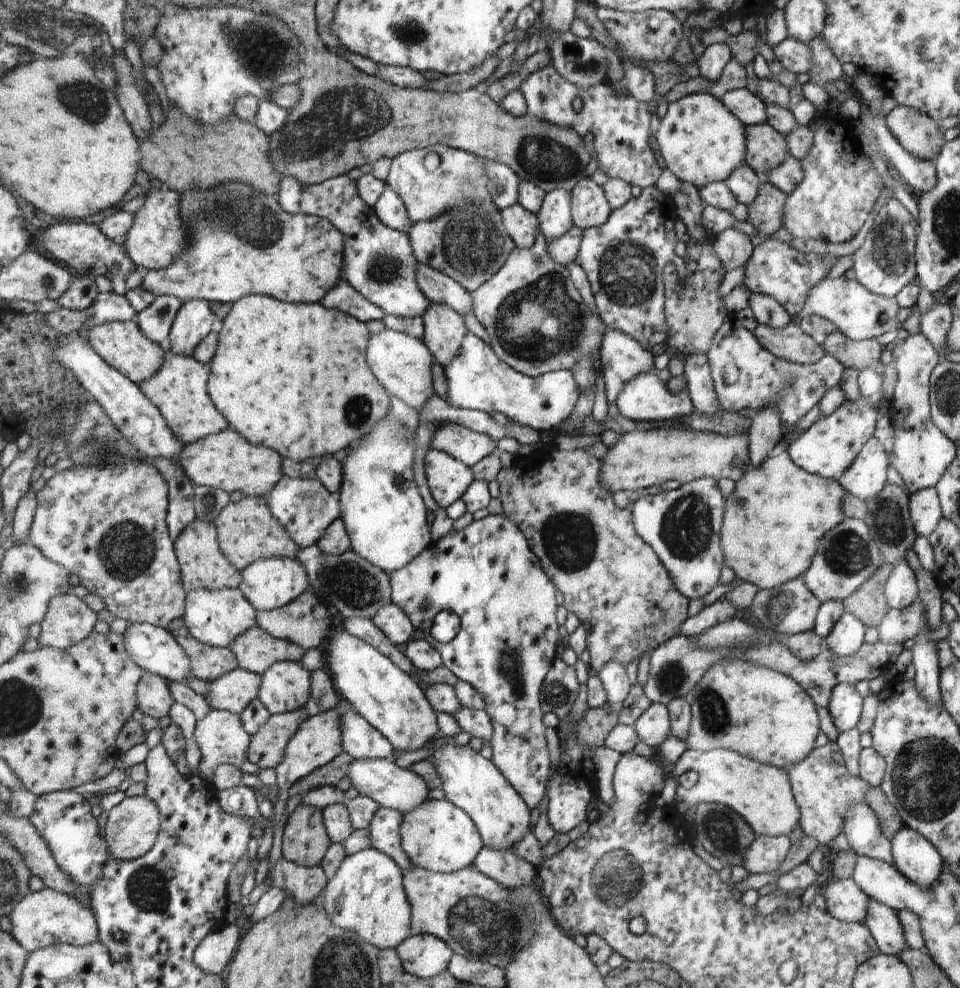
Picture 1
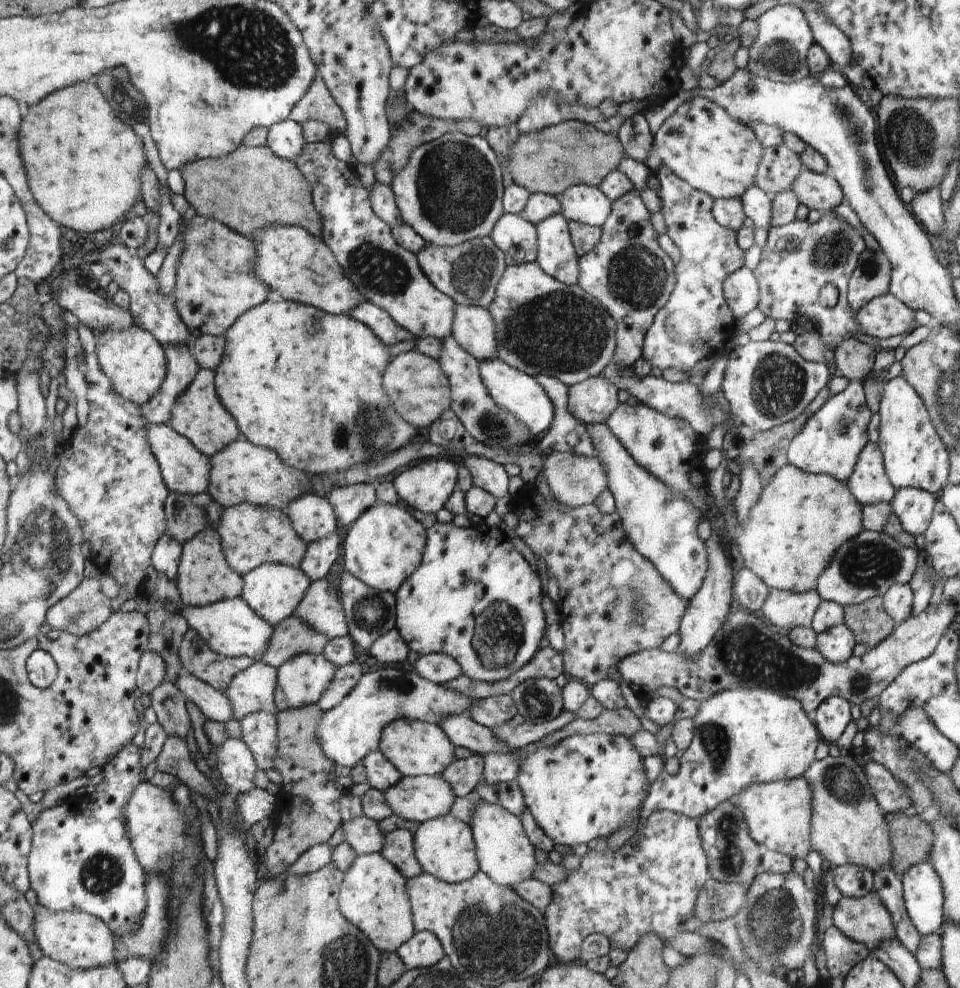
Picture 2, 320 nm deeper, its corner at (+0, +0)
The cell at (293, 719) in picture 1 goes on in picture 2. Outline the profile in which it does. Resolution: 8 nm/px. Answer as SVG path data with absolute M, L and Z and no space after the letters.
M317 705L282 710L277 713L276 758L274 769L284 781L284 792L290 798L290 808L278 818L272 842L266 850L263 865L268 870L267 877L276 877L286 872L306 850L327 843L341 826L338 798L342 792L330 780L337 765L323 752L318 729L323 719L323 710Z

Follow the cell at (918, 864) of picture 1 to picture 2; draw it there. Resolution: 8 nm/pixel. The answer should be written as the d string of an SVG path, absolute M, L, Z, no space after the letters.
M930 861L910 866L901 875L904 903L912 925L922 935L938 933L944 924L942 878Z

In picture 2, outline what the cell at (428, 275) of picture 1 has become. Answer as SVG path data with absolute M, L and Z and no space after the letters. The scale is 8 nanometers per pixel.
M456 304L451 336L478 362L496 355L495 322L486 308Z

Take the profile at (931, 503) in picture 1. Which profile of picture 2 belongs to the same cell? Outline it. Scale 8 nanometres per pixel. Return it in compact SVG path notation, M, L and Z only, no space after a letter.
M903 487L896 490L890 506L900 519L902 529L916 538L930 527L936 502L930 492Z

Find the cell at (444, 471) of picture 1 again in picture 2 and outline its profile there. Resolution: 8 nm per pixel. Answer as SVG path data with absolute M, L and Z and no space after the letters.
M433 458L400 472L393 482L400 502L408 504L413 510L436 515L439 510L446 508L447 501L455 493L459 482L458 476L459 463L455 459Z

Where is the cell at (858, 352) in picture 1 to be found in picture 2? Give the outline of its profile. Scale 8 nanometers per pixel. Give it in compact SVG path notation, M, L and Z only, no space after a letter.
M846 338L836 348L834 366L839 375L849 381L860 380L865 382L875 367L878 350L857 339Z

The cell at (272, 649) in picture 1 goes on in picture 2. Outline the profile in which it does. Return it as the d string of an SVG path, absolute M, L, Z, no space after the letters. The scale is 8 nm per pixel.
M294 615L280 620L272 630L274 632L268 642L268 648L258 658L258 661L275 669L283 666L297 655L322 654L322 650L330 640L324 634L316 632L316 629L310 628L306 622L294 618Z

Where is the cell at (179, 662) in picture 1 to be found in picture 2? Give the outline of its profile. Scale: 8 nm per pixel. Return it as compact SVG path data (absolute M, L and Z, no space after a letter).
M186 672L180 678L178 686L202 710L207 719L224 724L233 719L234 709L226 693L212 688L212 684L204 682L196 674Z

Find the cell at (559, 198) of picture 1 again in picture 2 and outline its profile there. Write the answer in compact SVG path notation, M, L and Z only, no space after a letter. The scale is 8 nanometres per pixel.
M552 214L535 225L538 256L535 261L543 272L566 285L579 283L579 256L571 240L570 223L561 214Z

